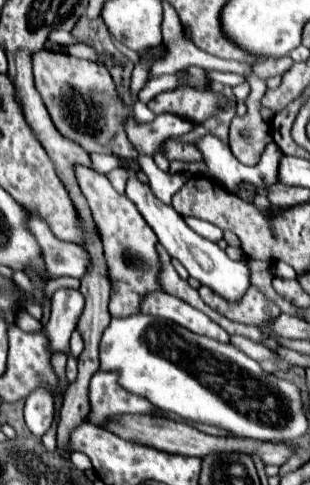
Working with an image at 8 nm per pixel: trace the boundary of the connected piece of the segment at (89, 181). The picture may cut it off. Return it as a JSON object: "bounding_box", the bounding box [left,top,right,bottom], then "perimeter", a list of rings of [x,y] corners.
{"bounding_box":[74,165,160,317],"perimeter":[[[74,165],[74,173],[78,177],[78,185],[88,201],[88,207],[92,211],[94,223],[100,231],[104,255],[108,263],[108,273],[116,281],[116,291],[110,295],[110,315],[112,317],[128,317],[138,313],[140,299],[150,293],[158,291],[160,285],[156,281],[158,277],[158,253],[156,253],[156,233],[148,227],[144,217],[138,213],[134,203],[126,197],[114,191],[106,175],[100,175],[84,165]]]}

